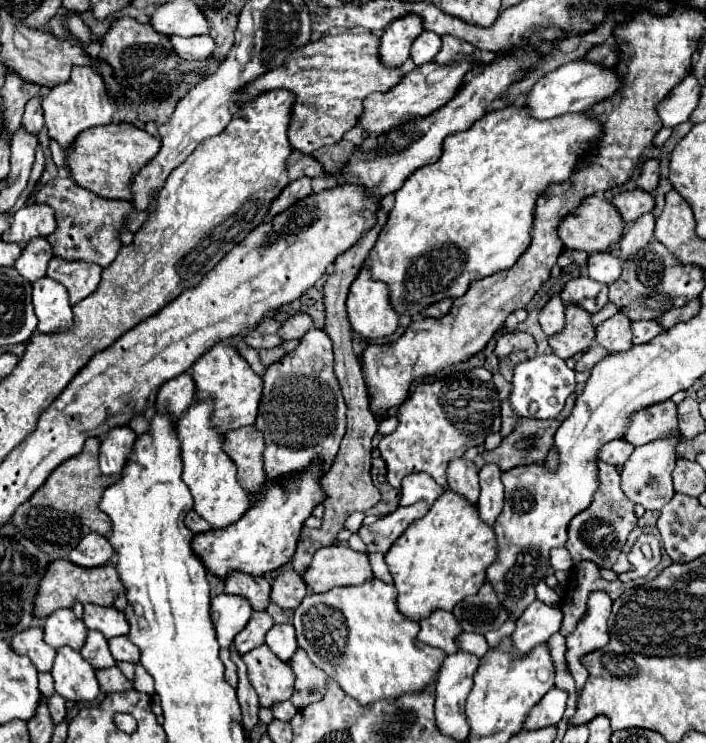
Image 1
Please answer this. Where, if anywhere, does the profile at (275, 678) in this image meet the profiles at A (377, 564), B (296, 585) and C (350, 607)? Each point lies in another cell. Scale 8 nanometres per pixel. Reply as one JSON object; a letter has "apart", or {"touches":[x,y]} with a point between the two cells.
{"A":"apart","B":"apart","C":"apart"}

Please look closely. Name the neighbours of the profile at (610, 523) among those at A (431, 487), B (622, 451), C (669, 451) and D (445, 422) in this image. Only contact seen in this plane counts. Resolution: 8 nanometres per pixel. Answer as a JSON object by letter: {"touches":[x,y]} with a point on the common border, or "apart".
{"A":"apart","B":{"touches":[607,462]},"C":{"touches":[623,490]},"D":"apart"}

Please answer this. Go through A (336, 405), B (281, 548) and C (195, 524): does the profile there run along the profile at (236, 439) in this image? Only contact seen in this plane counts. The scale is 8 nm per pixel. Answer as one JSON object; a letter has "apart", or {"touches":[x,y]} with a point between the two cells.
{"A":{"touches":[264,450]},"B":{"touches":[259,489]},"C":"apart"}

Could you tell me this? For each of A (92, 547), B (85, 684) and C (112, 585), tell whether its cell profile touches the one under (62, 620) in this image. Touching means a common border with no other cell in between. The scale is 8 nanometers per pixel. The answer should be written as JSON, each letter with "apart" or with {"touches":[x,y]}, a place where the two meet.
{"A":"apart","B":{"touches":[68,647]},"C":{"touches":[55,610]}}

